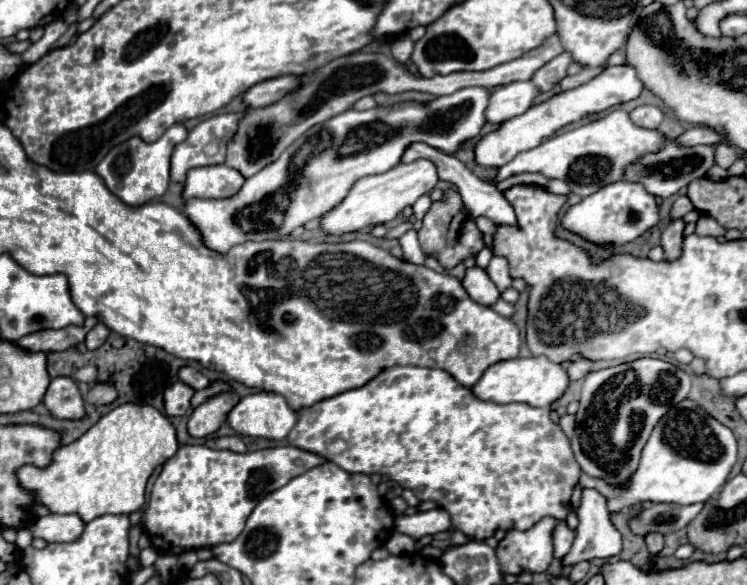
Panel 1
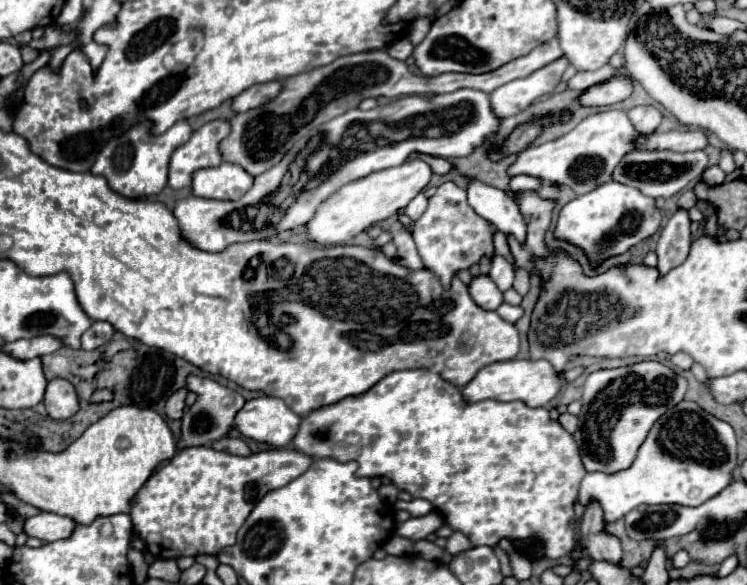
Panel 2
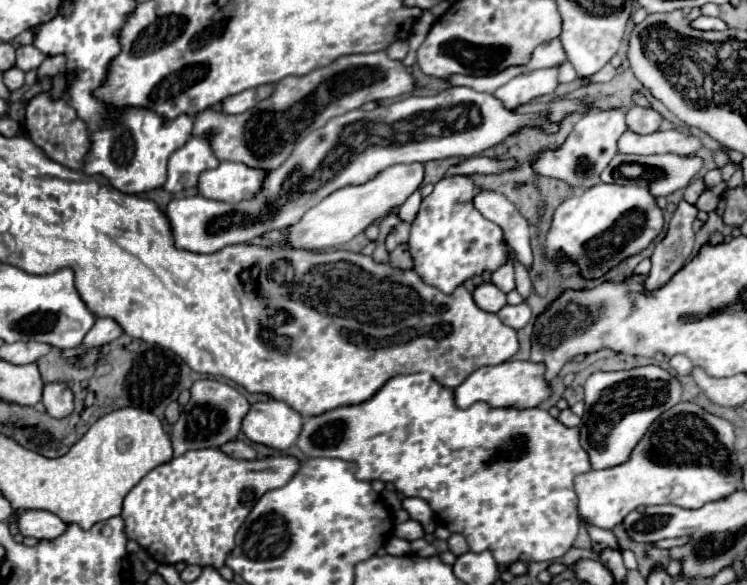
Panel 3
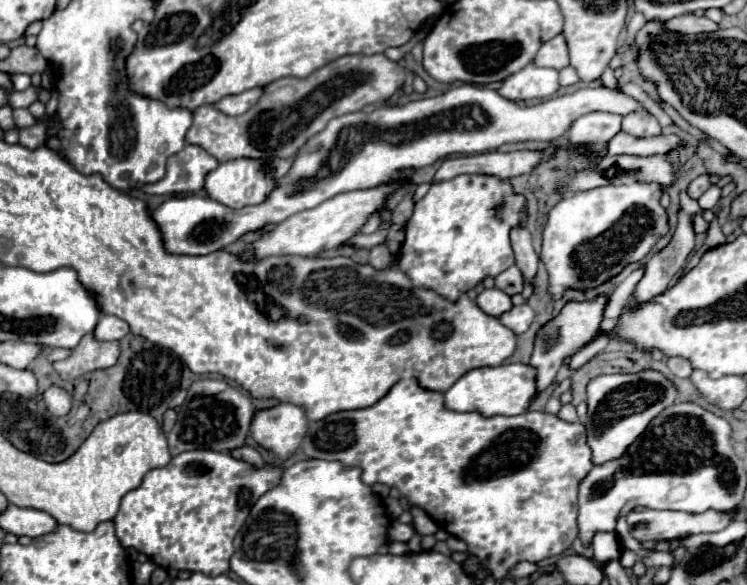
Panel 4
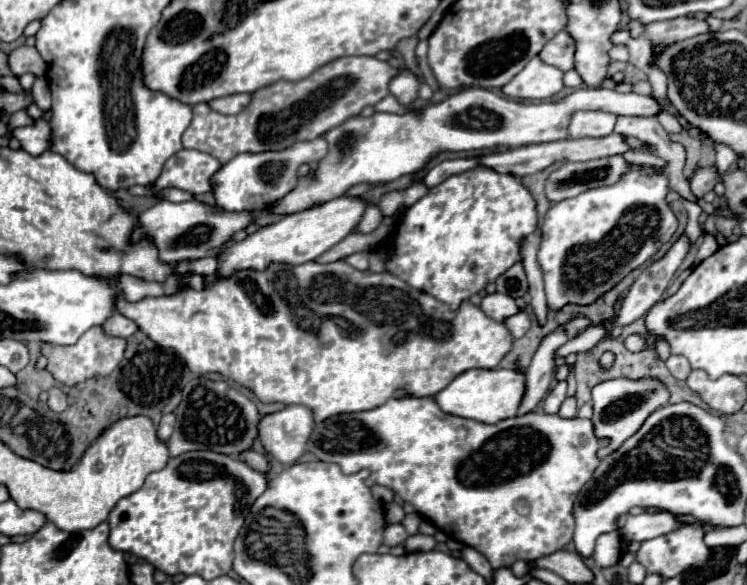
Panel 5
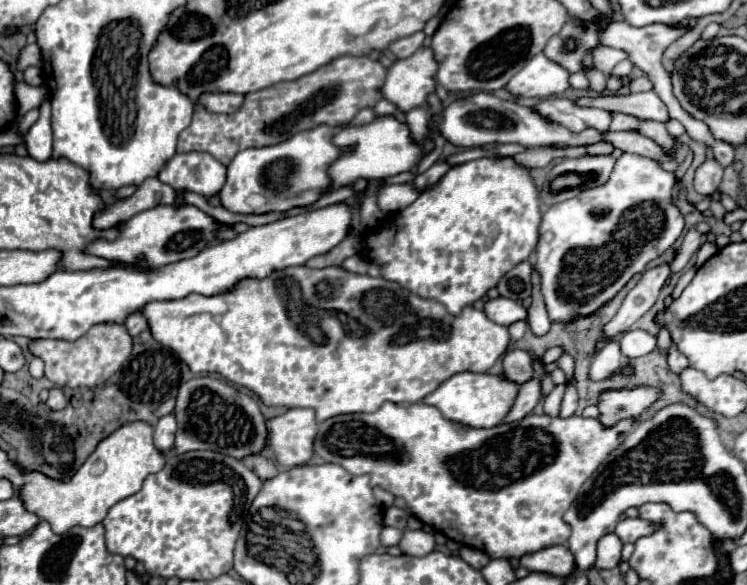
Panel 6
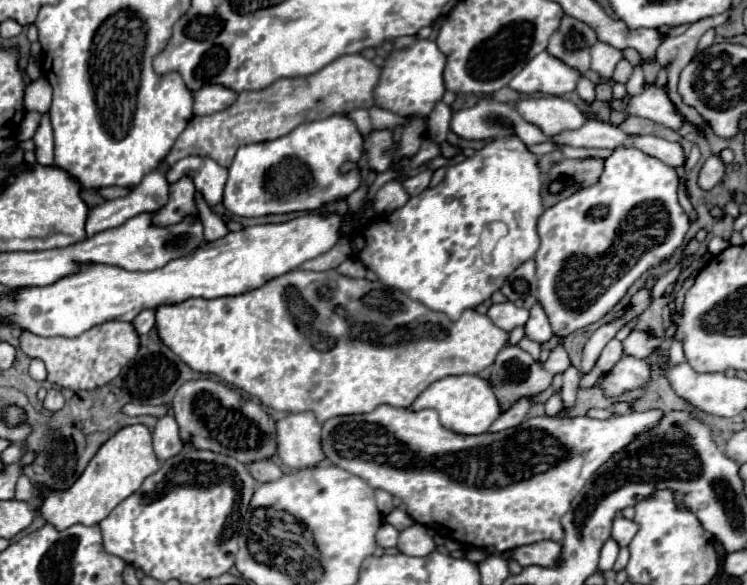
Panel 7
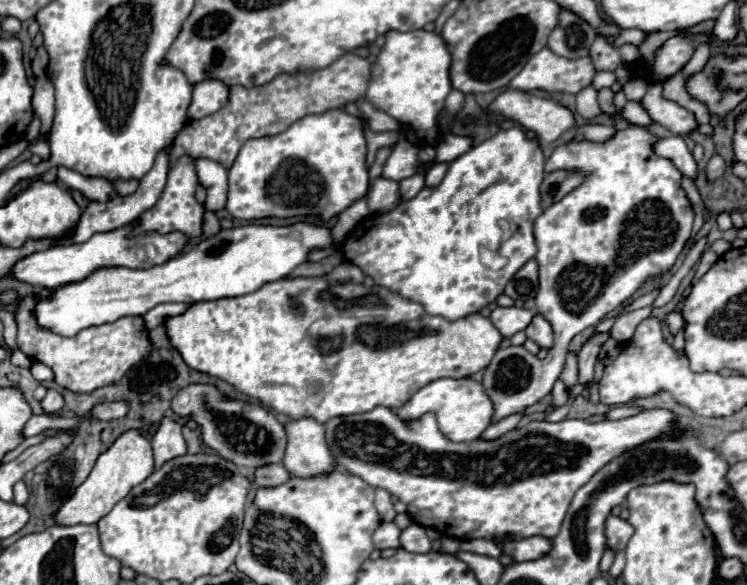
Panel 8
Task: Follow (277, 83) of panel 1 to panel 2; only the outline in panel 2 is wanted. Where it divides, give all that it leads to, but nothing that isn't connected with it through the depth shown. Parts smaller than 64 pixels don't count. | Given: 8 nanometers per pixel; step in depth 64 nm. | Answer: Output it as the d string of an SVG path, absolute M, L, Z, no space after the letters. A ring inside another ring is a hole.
M274 80L274 82L264 82L264 84L254 84L248 90L244 90L240 96L236 96L232 100L232 108L236 112L246 112L252 108L258 108L260 104L266 104L268 100L274 100L280 94L282 82Z

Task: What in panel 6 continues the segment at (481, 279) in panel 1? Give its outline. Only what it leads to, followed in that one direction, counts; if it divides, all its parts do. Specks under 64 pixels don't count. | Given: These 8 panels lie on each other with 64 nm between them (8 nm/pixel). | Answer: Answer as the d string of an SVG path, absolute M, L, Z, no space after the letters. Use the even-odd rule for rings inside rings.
M498 296L498 298L488 300L488 302L484 304L484 312L486 312L486 316L488 316L492 322L502 324L502 326L510 326L512 322L526 318L526 308L520 306L520 304L514 302L514 300L504 298L504 296Z

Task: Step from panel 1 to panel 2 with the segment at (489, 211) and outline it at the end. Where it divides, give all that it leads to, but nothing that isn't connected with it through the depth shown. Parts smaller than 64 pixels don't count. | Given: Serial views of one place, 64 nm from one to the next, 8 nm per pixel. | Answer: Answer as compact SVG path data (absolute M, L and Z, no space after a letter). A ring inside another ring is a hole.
M416 152L416 156L410 156L408 160L412 160L412 158L422 158L424 162L428 162L428 164L432 166L432 170L434 170L436 174L448 174L448 172L454 168L452 162L448 162L448 160L440 158L440 156L420 156L420 152ZM470 180L466 192L468 192L468 204L474 208L478 216L492 222L504 234L514 234L520 242L524 240L526 236L524 218L516 202L504 190L488 186L480 180Z

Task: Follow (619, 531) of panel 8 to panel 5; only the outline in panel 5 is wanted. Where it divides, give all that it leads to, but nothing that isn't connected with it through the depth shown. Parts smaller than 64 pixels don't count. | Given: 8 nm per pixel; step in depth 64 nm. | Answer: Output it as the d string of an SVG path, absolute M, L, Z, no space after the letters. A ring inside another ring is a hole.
M648 512L642 514L628 514L626 526L620 530L624 540L652 540L656 536L664 536L672 532L672 528L680 528L680 520L672 512Z

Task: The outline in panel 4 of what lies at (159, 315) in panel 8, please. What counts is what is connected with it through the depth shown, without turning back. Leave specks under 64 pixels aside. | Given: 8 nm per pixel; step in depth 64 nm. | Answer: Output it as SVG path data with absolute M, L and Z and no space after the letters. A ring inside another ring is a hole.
M104 314L98 320L92 334L96 336L96 340L120 340L122 336L128 334L128 324L124 320L120 320L120 318L116 318L116 316Z

